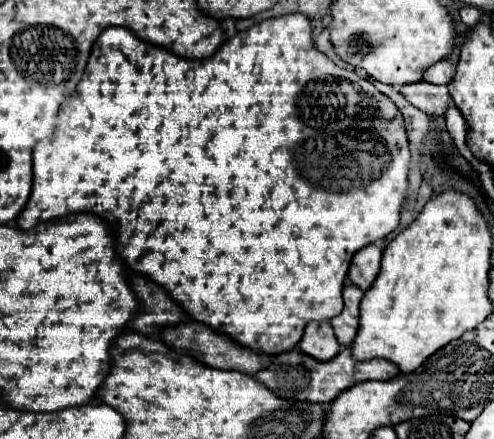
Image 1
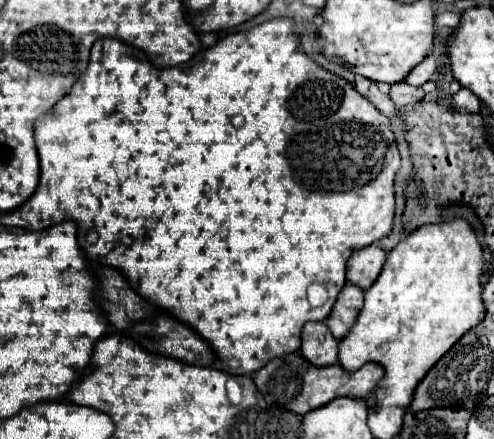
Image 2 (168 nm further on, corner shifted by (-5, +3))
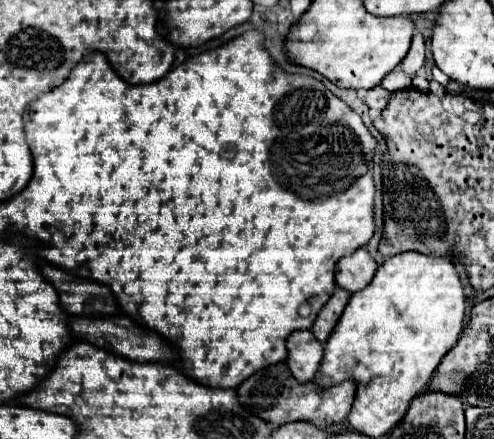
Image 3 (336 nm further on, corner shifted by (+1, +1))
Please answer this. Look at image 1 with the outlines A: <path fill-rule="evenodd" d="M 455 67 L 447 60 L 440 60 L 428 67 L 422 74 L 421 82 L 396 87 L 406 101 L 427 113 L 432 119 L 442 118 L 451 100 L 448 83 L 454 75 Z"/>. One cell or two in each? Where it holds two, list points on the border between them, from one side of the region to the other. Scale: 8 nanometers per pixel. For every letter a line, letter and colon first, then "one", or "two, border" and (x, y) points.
A: two, border (421, 81), (424, 80), (433, 84), (447, 86)

